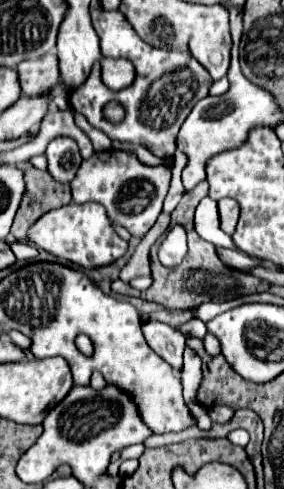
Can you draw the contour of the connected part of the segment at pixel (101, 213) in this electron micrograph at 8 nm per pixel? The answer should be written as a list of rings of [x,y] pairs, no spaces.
[[[68,203],[60,209],[52,209],[30,227],[28,239],[34,241],[38,247],[42,247],[62,259],[78,263],[80,267],[86,267],[86,269],[112,263],[114,259],[122,257],[128,247],[128,243],[116,235],[114,227],[112,227],[110,219],[106,217],[104,207],[100,207],[100,203],[84,203],[84,205]]]

